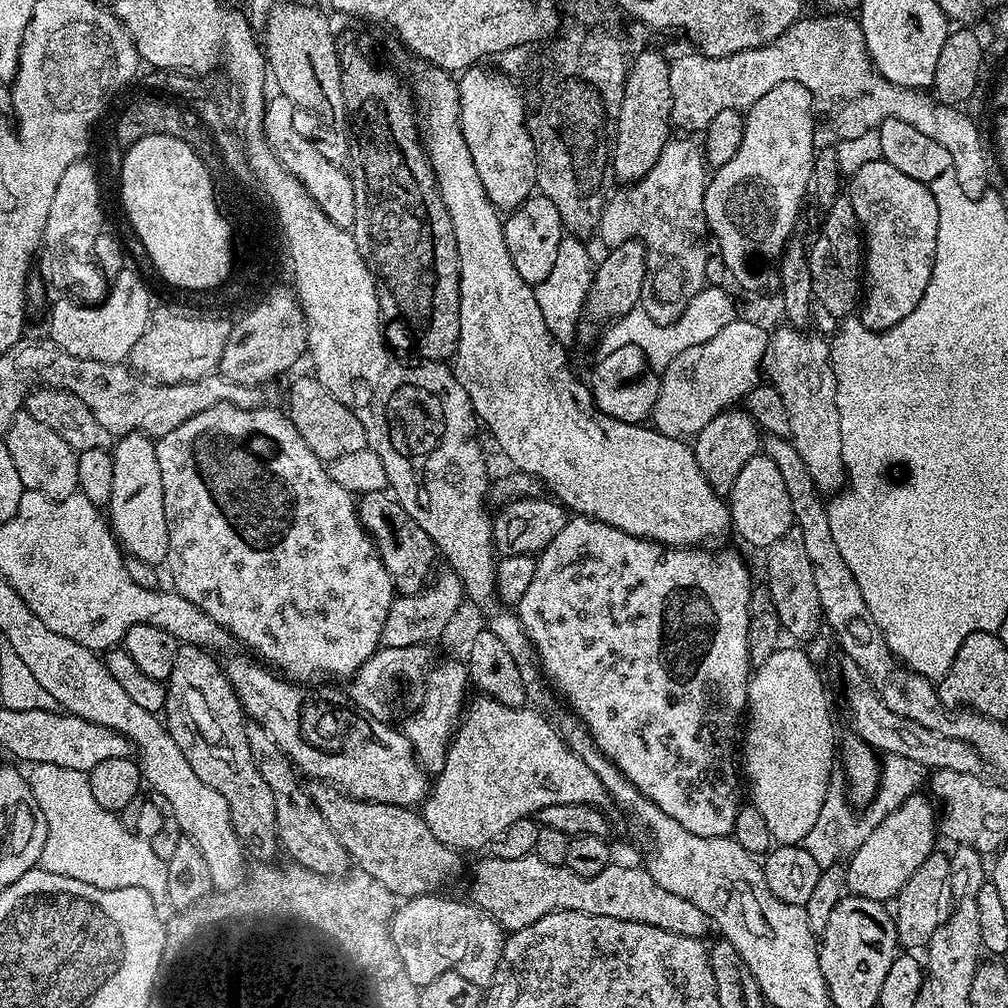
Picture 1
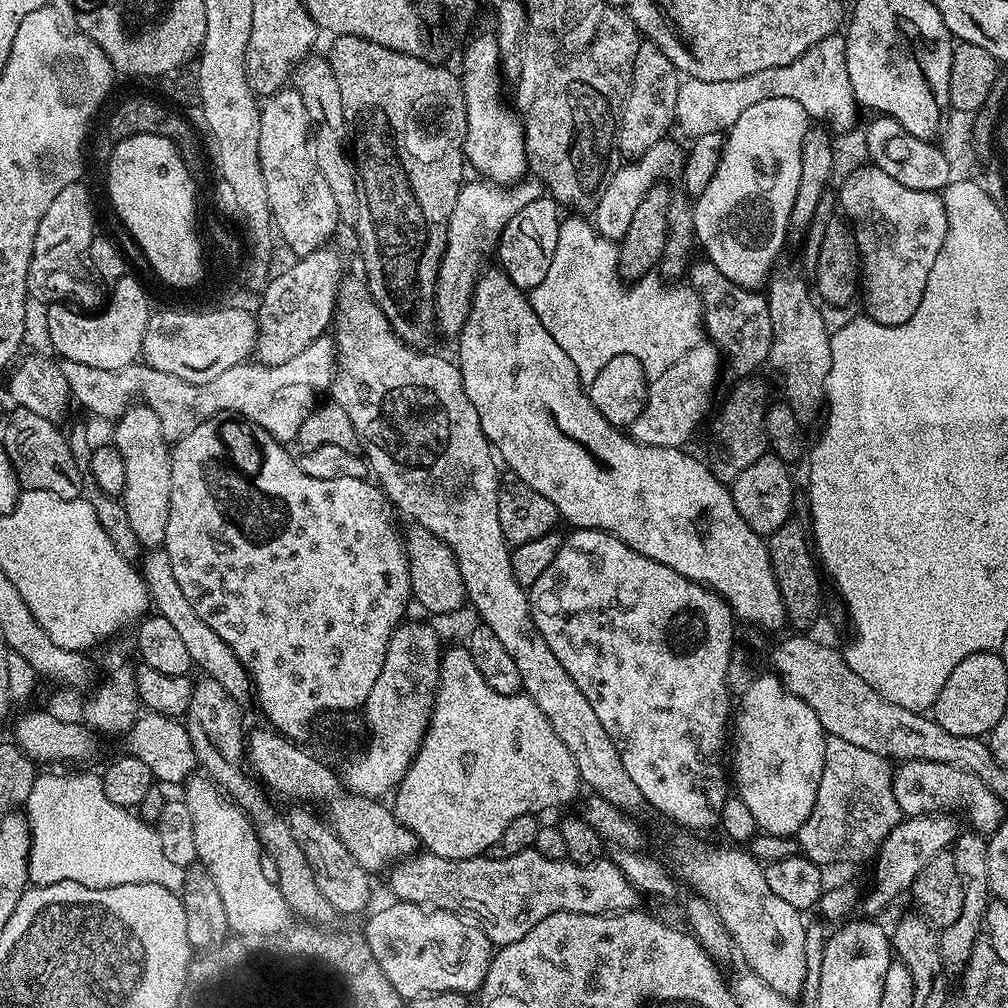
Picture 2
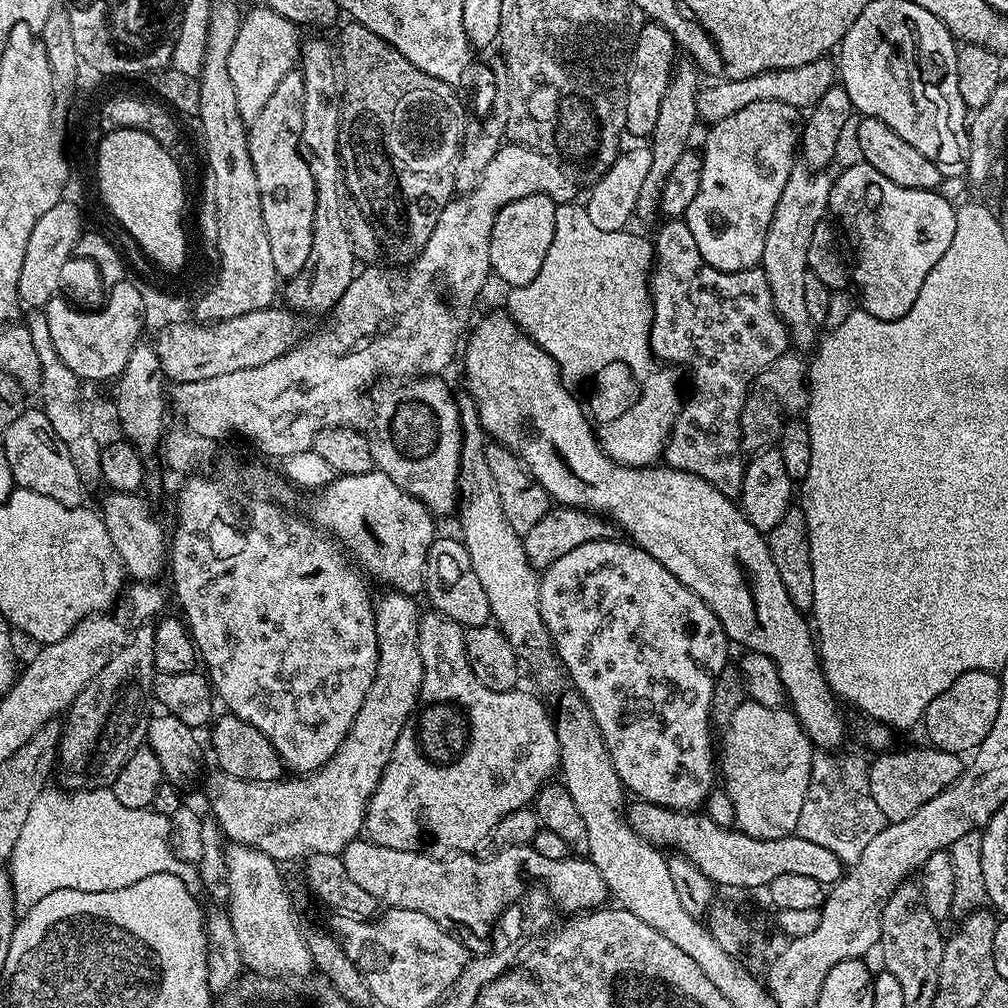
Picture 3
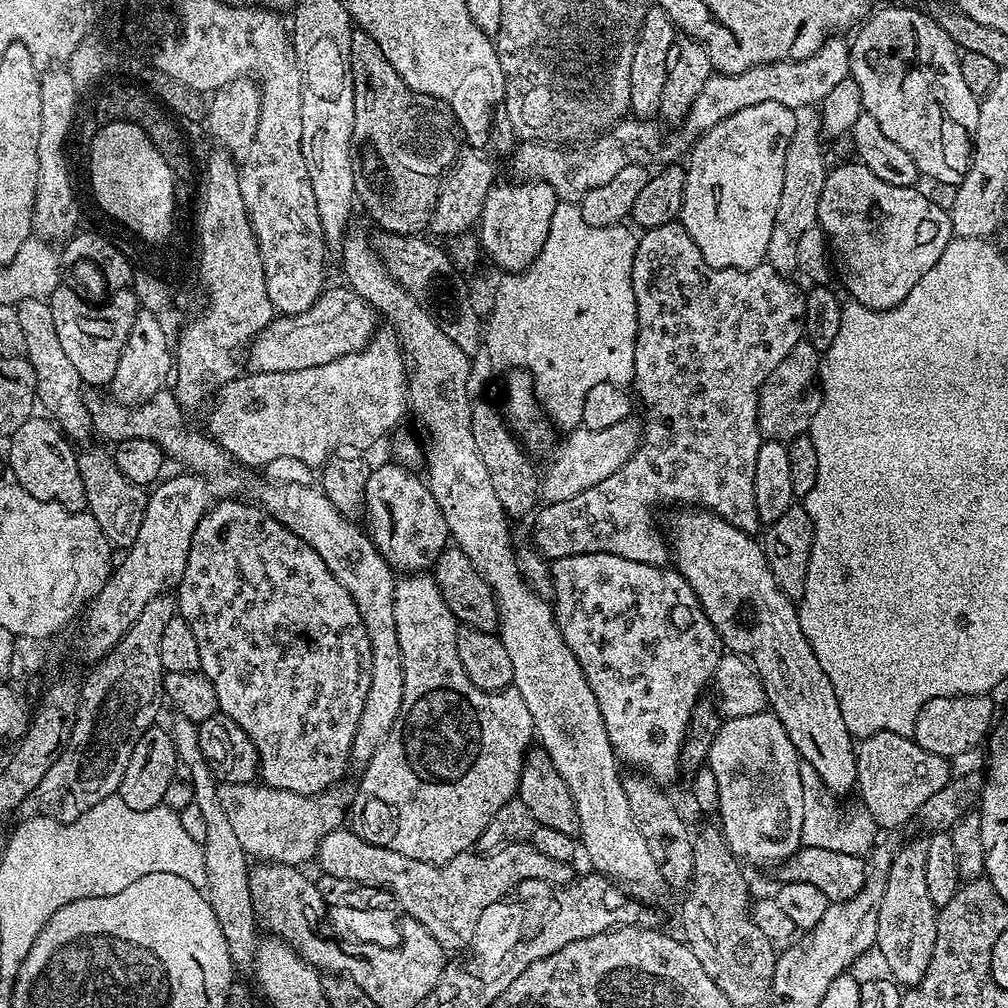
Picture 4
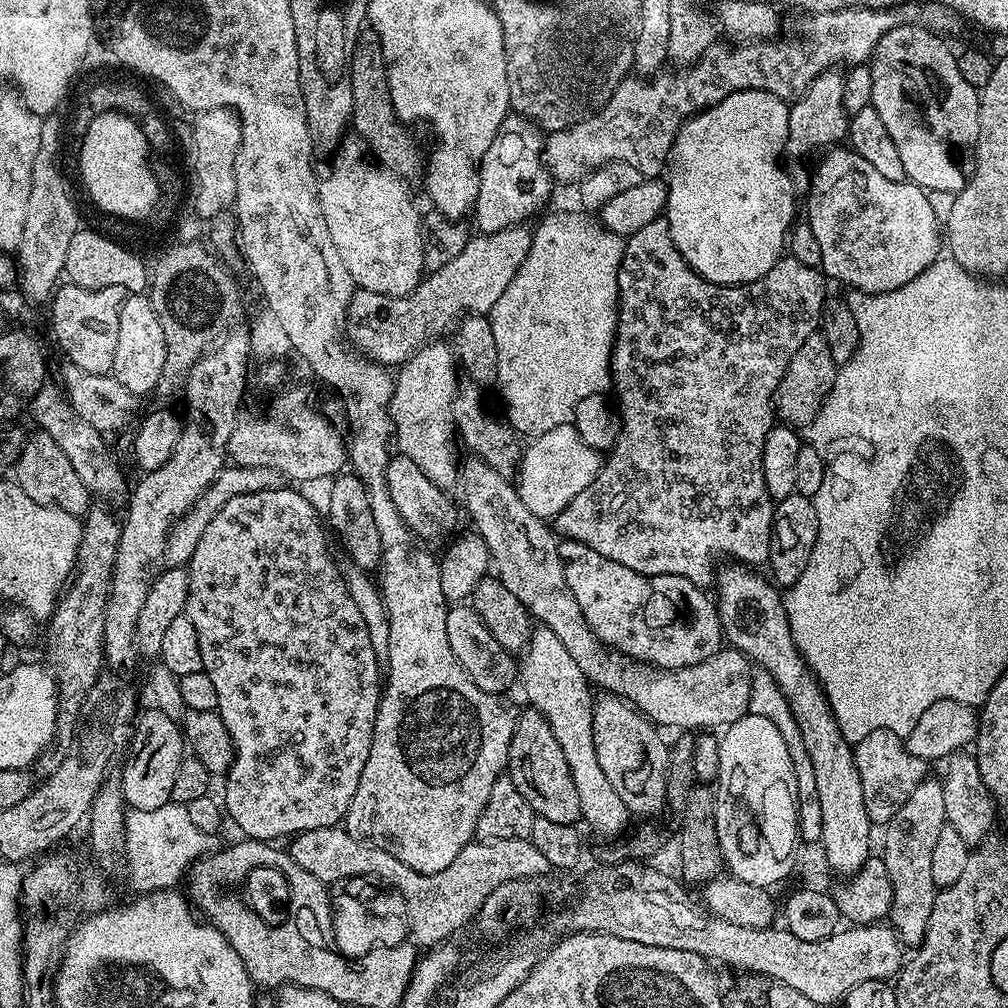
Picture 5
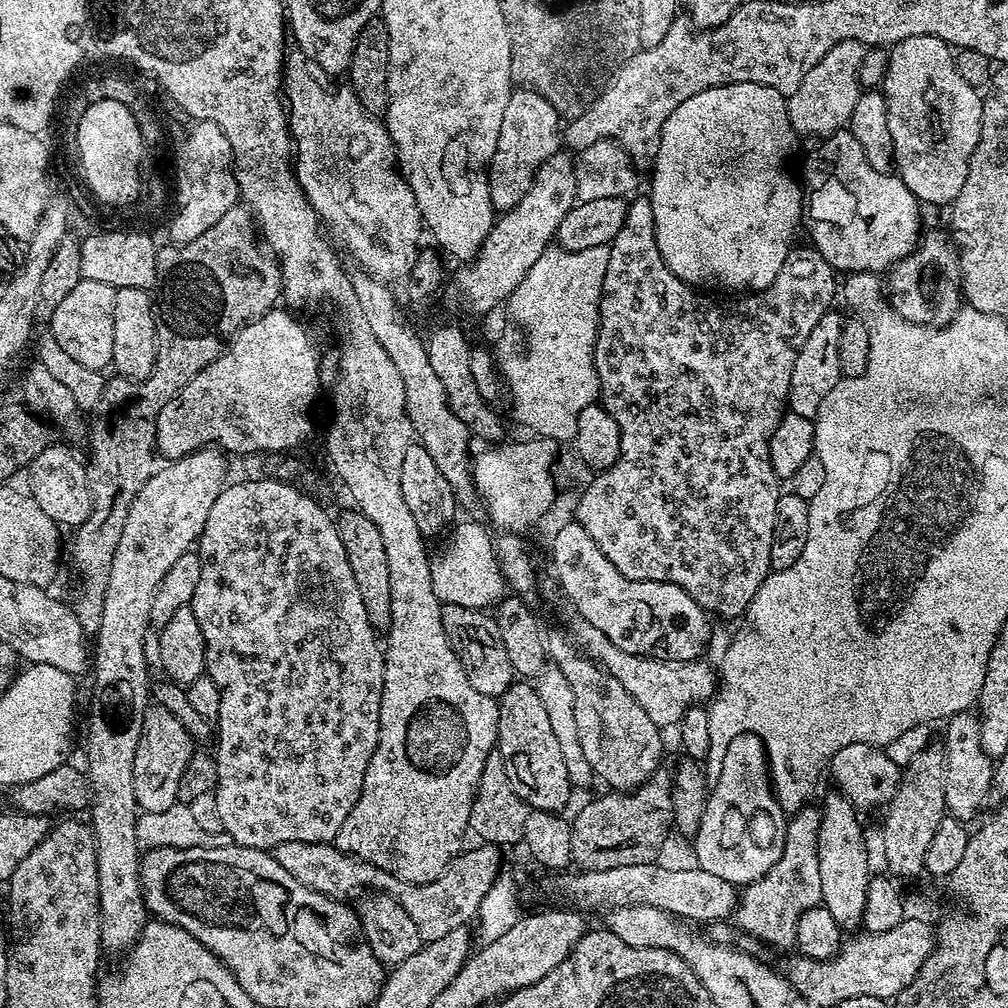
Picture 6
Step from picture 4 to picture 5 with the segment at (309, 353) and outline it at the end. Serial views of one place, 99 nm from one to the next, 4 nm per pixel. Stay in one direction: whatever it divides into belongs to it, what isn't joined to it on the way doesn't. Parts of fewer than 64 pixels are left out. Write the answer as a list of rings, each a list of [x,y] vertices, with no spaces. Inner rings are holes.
[[[517,226],[515,228],[507,228],[506,230],[498,230],[497,232],[486,232],[483,234],[473,235],[464,245],[462,252],[456,258],[451,259],[446,266],[437,272],[429,272],[421,279],[420,285],[408,296],[387,296],[386,294],[374,294],[374,290],[366,290],[365,288],[356,288],[352,293],[352,301],[346,313],[346,336],[350,341],[351,347],[359,352],[362,356],[367,356],[370,360],[375,360],[377,364],[385,366],[399,366],[418,351],[425,344],[439,341],[441,338],[453,331],[459,325],[460,321],[469,314],[488,314],[491,313],[494,302],[498,302],[498,298],[502,298],[502,293],[506,291],[506,286],[510,286],[510,282],[514,282],[514,274],[518,274],[518,270],[522,266],[522,262],[526,262],[526,254],[530,254],[530,246],[532,245],[533,229],[528,226]]]

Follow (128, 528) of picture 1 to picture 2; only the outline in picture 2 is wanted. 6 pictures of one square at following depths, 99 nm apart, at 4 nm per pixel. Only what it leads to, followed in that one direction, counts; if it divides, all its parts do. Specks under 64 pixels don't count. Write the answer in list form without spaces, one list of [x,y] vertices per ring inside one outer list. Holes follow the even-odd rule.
[[[143,402],[129,404],[120,419],[115,421],[114,428],[114,443],[118,454],[122,454],[123,465],[126,466],[126,486],[122,499],[126,506],[126,518],[130,518],[130,530],[138,534],[138,542],[145,549],[159,549],[166,538],[166,522],[170,518],[170,441],[162,434],[162,422],[158,422],[158,414],[154,414],[154,410],[150,410],[150,406]]]

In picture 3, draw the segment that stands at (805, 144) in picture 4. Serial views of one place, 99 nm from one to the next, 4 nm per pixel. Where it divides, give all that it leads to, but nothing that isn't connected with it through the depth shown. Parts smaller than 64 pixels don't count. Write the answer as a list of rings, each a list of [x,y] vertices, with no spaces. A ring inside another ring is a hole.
[[[794,166],[790,170],[790,178],[786,178],[786,186],[782,186],[782,198],[778,198],[774,218],[770,218],[766,246],[759,263],[766,274],[766,282],[770,282],[774,306],[788,325],[791,343],[797,349],[808,348],[812,343],[813,347],[818,340],[817,325],[812,322],[805,305],[805,275],[808,271],[810,234],[814,234],[814,226],[818,226],[828,212],[833,181],[828,174],[827,171],[813,171],[805,166]]]

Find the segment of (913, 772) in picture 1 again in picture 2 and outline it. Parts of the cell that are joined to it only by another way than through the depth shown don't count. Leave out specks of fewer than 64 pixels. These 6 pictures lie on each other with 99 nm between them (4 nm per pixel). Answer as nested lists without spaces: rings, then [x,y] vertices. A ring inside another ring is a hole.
[[[825,739],[826,754],[822,766],[822,782],[818,782],[818,794],[810,816],[794,837],[799,851],[809,860],[821,866],[827,864],[852,864],[855,860],[864,860],[873,855],[874,846],[879,845],[898,826],[902,813],[898,802],[892,797],[893,765],[885,756],[870,754],[870,750],[862,750],[862,746],[850,746],[850,742]]]

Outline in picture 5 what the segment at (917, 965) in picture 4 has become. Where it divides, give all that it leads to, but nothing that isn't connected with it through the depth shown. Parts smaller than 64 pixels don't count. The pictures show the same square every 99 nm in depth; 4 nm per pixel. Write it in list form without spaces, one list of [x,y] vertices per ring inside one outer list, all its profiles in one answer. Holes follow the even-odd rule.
[[[924,779],[921,784],[902,802],[898,814],[883,825],[886,871],[890,873],[892,887],[892,908],[887,914],[890,926],[905,945],[919,946],[924,940],[926,926],[930,922],[930,910],[934,910],[936,893],[932,876],[932,852],[938,833],[946,823],[946,798],[944,786],[939,779]]]

